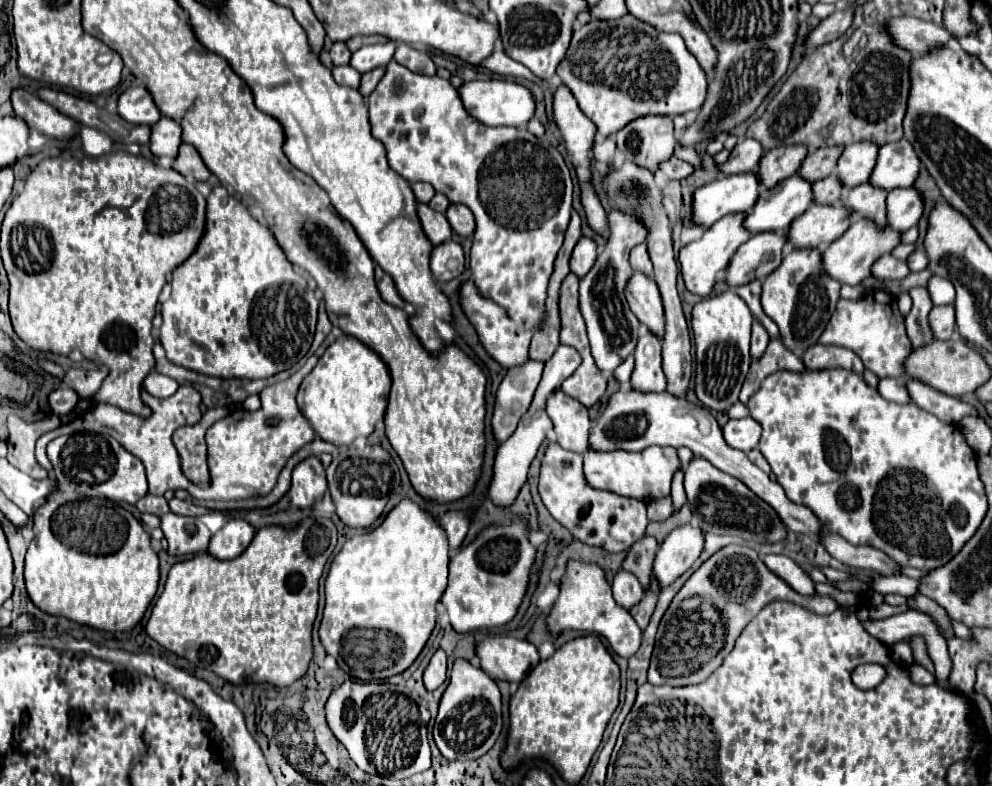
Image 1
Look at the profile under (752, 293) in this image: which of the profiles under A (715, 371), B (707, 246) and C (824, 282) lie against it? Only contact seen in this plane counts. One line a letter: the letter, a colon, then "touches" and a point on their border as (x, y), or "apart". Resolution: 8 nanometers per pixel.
A: touches (744, 302)
B: apart
C: touches (766, 313)

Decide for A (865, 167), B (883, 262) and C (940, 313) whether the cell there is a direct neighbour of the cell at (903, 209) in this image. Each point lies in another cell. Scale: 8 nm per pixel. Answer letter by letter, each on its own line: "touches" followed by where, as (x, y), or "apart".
A: apart
B: apart
C: apart

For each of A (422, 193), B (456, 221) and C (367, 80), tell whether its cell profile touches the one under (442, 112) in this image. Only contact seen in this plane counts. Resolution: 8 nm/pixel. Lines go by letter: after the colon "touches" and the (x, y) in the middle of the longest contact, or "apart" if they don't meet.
A: touches (425, 182)
B: touches (472, 214)
C: touches (378, 83)

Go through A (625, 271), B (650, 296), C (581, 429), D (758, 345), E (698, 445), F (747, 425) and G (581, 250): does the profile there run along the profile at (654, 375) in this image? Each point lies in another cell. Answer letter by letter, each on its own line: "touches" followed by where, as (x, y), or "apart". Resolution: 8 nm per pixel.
A: touches (637, 340)
B: touches (652, 333)
C: apart
D: apart
E: touches (645, 392)
F: apart
G: apart

